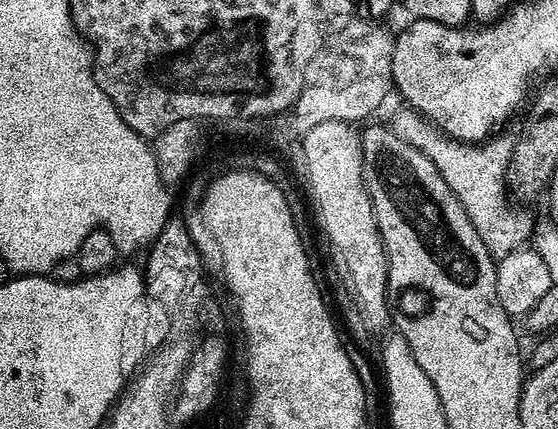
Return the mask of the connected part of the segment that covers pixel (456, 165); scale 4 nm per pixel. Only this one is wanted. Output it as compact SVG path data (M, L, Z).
M406 106L403 112L398 112L392 121L396 135L404 138L424 158L428 158L440 170L440 178L448 182L448 186L460 198L460 206L468 210L468 218L472 218L472 226L476 226L476 234L484 238L484 246L495 258L507 256L510 252L523 247L531 239L536 223L535 217L525 212L525 207L513 208L508 195L506 175L510 169L510 159L514 150L515 137L495 135L481 144L463 144L446 135L441 128L430 123L421 112Z

